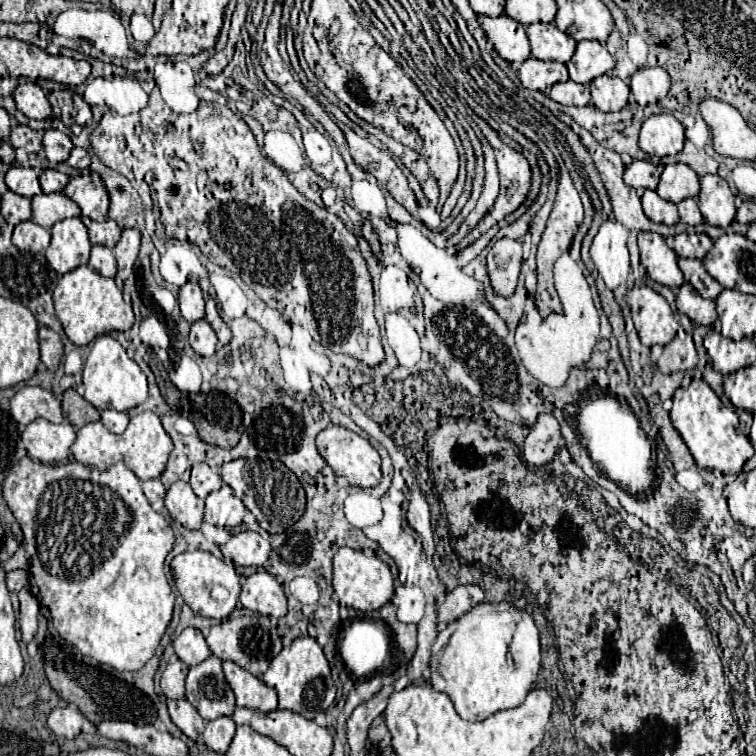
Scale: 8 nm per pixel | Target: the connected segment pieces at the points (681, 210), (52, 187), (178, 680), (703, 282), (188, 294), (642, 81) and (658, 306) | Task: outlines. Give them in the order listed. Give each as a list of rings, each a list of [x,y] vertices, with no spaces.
[[[686,198],[686,200],[678,202],[678,214],[680,214],[680,222],[684,222],[684,224],[696,226],[702,222],[702,214],[700,214],[696,198]]]
[[[44,170],[40,176],[40,186],[44,194],[52,194],[52,192],[62,192],[68,184],[68,174],[62,174],[58,170]]]
[[[172,658],[162,674],[160,680],[160,688],[162,692],[172,698],[172,700],[180,700],[184,698],[184,684],[186,684],[186,674],[188,674],[188,666],[180,660],[180,658]]]
[[[684,258],[678,264],[680,264],[680,270],[682,270],[686,282],[690,282],[700,292],[700,296],[714,300],[722,292],[722,286],[706,272],[702,260],[688,260],[688,258]]]
[[[188,280],[180,288],[178,302],[180,302],[180,312],[188,322],[196,322],[196,320],[204,318],[204,298],[202,298],[198,280]]]
[[[640,68],[630,82],[634,100],[640,106],[660,102],[670,90],[670,76],[664,68]]]
[[[636,284],[628,292],[626,300],[634,326],[638,330],[638,338],[644,346],[666,346],[676,336],[678,320],[674,318],[672,308],[664,300],[664,296],[660,296],[646,284]]]

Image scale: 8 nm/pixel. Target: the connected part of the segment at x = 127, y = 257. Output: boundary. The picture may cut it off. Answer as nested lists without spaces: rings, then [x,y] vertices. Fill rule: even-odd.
[[[134,228],[122,230],[122,238],[120,242],[114,246],[114,256],[118,260],[118,274],[116,274],[116,282],[122,286],[128,276],[132,274],[132,266],[138,258],[138,248],[140,248],[140,232]]]

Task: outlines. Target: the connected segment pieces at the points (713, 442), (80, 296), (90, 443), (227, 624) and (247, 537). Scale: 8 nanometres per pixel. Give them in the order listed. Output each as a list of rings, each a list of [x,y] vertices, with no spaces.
[[[692,380],[688,388],[678,388],[676,394],[672,396],[672,410],[670,410],[670,420],[672,426],[678,430],[678,434],[682,436],[684,444],[688,446],[694,462],[700,468],[708,468],[708,470],[720,470],[722,474],[738,474],[744,466],[744,462],[748,458],[752,458],[754,448],[750,444],[750,440],[738,430],[738,416],[734,410],[730,410],[728,406],[724,406],[720,402],[720,398],[714,394],[714,390],[704,382],[704,380]]]
[[[78,266],[76,270],[64,274],[58,286],[54,288],[52,298],[56,316],[62,322],[64,332],[74,346],[86,346],[96,336],[102,336],[106,332],[110,334],[130,330],[134,324],[132,306],[124,302],[122,290],[116,286],[114,278],[104,278],[88,266]]]
[[[146,410],[146,412],[130,418],[128,428],[120,436],[108,432],[102,422],[90,422],[90,424],[82,426],[78,430],[78,438],[70,450],[76,458],[76,462],[80,462],[88,468],[104,470],[116,462],[124,462],[140,480],[150,480],[150,478],[160,478],[160,474],[166,468],[166,462],[168,462],[172,448],[174,448],[172,438],[162,428],[160,418],[154,412]]]
[[[260,614],[252,616],[238,616],[238,618],[226,618],[220,624],[210,628],[210,634],[206,636],[206,642],[220,660],[232,660],[234,664],[242,666],[244,670],[252,672],[254,676],[262,676],[270,664],[270,620]]]
[[[246,530],[234,534],[222,546],[222,554],[236,566],[262,566],[270,556],[270,544],[258,532]]]

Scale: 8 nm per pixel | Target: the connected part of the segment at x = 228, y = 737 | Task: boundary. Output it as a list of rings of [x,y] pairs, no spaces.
[[[216,718],[206,722],[206,730],[204,730],[204,742],[208,748],[224,754],[234,738],[236,732],[236,724],[232,718]]]

